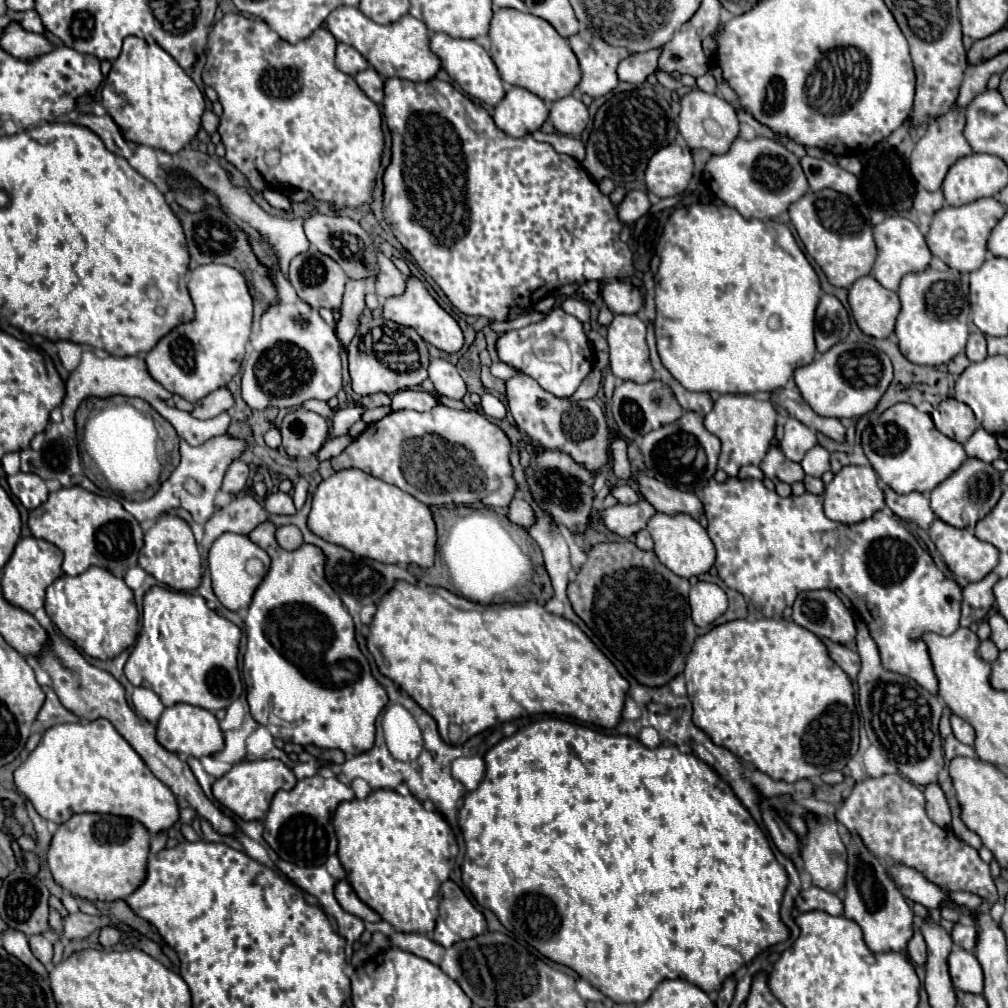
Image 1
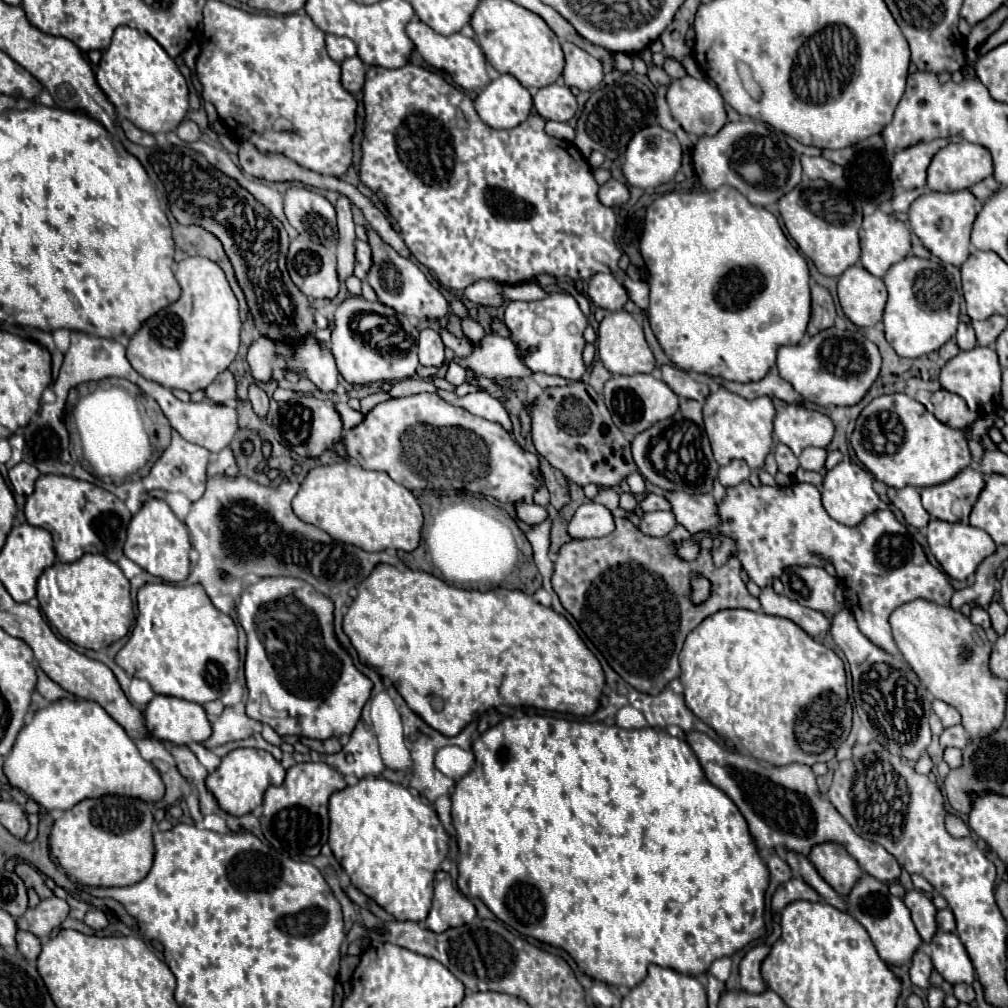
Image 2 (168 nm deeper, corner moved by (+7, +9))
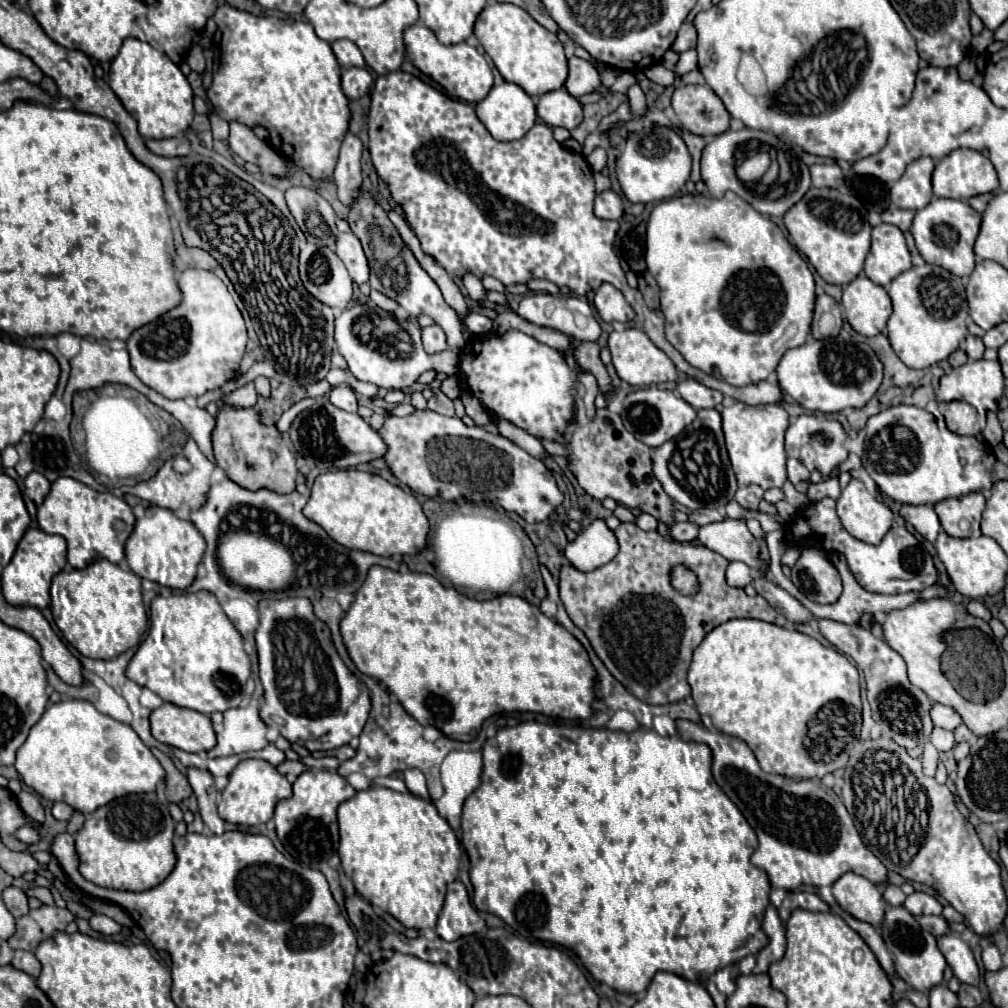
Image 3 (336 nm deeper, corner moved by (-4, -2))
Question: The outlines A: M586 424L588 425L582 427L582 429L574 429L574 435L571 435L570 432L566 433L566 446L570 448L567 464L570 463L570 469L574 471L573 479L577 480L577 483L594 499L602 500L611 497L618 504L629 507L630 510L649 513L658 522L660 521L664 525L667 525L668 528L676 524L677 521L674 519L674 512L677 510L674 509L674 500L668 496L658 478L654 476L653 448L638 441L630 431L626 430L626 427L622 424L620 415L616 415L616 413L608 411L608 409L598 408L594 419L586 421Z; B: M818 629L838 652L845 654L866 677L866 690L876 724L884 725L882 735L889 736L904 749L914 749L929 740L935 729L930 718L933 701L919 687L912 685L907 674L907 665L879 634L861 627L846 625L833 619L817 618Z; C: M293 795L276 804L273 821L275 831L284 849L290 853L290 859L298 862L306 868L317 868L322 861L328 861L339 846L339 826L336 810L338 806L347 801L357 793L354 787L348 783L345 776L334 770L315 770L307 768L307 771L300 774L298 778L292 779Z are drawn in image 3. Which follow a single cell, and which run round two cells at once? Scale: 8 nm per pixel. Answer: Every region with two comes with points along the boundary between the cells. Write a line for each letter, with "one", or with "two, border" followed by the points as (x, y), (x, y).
A: one
B: one
C: one

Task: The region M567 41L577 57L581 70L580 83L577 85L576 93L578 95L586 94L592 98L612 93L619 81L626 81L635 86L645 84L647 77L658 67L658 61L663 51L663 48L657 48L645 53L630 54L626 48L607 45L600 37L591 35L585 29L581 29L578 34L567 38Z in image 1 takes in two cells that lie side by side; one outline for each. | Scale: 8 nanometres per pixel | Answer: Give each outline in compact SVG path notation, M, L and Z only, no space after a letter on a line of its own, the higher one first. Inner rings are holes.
M585 29L567 38L567 41L577 57L581 70L576 93L592 98L612 93L619 83L616 71L618 63L627 59L630 52L626 48L607 45L600 37L591 35Z
M663 48L652 49L645 53L630 54L627 59L618 63L616 68L619 81L626 81L635 86L646 83L647 77L654 73Z

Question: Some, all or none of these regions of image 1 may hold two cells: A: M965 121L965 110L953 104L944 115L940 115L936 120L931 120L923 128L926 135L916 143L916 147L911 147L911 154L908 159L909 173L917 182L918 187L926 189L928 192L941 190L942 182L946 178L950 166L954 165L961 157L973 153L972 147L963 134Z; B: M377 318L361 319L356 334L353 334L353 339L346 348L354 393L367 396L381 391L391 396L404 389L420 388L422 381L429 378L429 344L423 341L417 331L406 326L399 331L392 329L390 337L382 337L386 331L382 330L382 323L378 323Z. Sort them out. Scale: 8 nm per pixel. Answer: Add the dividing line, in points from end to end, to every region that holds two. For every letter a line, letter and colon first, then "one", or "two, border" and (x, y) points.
A: one
B: one

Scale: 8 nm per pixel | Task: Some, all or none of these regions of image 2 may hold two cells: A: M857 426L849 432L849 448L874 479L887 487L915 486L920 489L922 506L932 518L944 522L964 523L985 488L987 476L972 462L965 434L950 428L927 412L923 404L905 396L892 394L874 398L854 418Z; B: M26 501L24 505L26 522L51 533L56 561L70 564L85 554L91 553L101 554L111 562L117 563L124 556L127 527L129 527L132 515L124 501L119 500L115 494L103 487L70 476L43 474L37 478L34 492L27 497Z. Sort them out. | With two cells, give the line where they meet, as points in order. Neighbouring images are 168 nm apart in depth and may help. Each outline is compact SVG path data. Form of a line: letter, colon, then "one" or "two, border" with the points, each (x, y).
A: two, border (972, 464), (963, 467), (945, 481), (919, 488)
B: one

